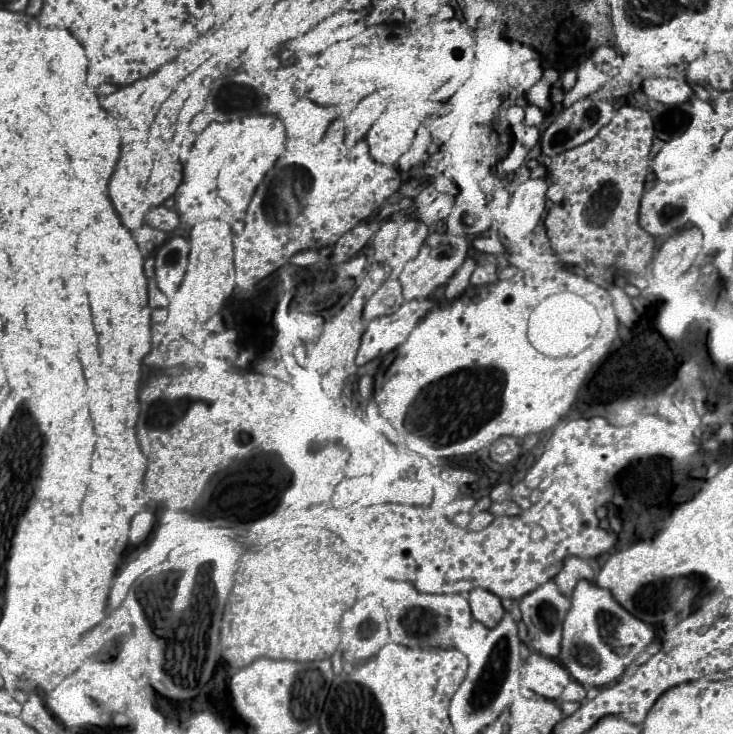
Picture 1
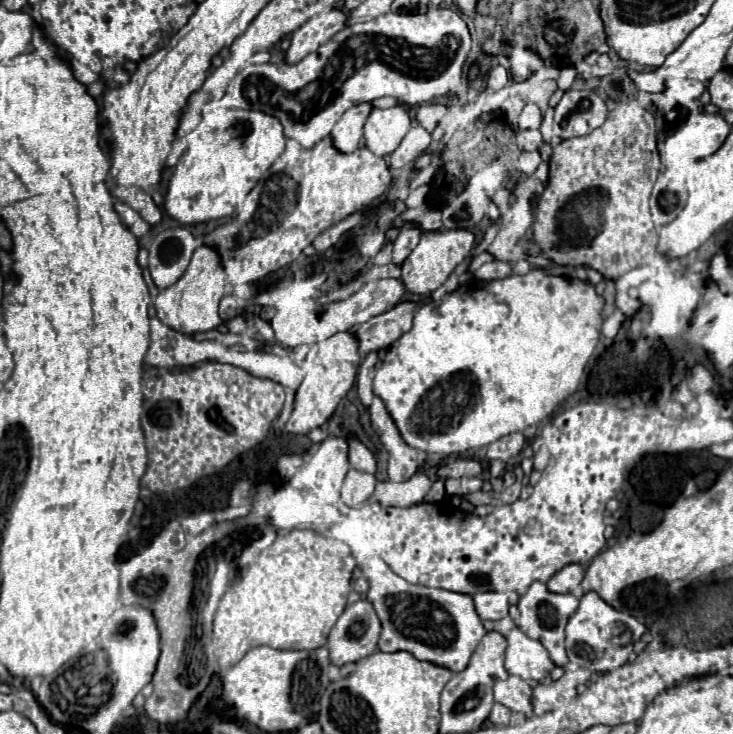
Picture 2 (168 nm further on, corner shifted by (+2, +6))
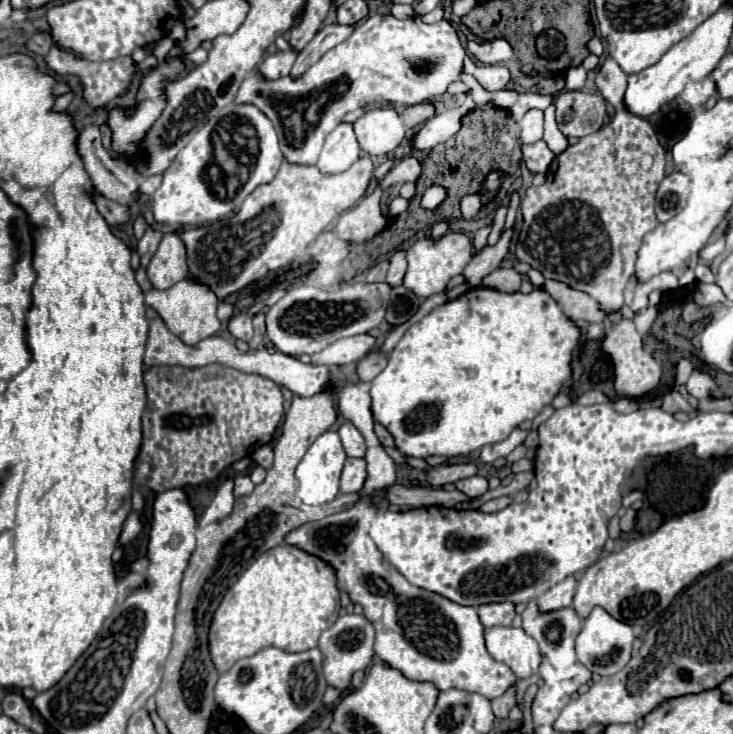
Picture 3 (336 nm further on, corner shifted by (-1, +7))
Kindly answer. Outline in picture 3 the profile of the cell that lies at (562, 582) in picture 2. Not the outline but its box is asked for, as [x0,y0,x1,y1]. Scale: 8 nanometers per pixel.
[537,576,577,612]

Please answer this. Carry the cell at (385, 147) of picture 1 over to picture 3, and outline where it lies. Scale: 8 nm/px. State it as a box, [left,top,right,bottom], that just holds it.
[353,108,405,156]

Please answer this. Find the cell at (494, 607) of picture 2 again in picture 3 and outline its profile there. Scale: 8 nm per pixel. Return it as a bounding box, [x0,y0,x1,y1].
[477,602,515,628]

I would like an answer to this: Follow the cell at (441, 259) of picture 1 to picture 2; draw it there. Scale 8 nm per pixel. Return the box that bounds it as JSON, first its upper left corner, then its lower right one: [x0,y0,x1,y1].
[402,229,476,295]

